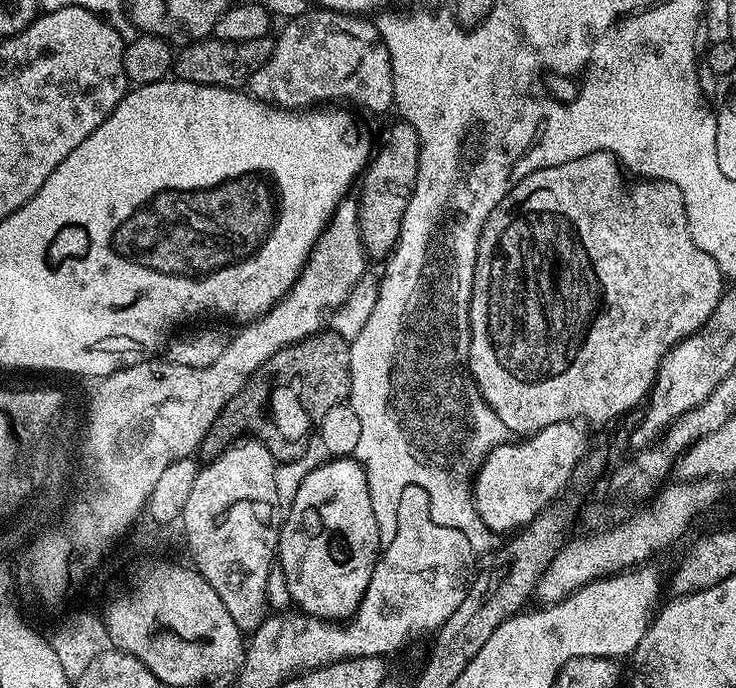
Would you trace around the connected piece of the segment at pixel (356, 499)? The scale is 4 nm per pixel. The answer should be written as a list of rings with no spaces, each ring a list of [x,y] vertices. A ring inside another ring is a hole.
[[[329,458],[322,466],[310,470],[306,482],[282,520],[278,566],[286,574],[286,586],[292,595],[291,603],[297,604],[306,616],[316,616],[329,622],[344,622],[355,616],[366,586],[370,586],[372,571],[382,552],[382,524],[378,519],[377,505],[370,500],[368,475],[355,458]]]

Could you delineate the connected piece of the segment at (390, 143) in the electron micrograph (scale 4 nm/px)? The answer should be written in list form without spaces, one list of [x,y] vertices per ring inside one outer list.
[[[397,121],[385,130],[381,146],[379,144],[363,173],[362,190],[360,196],[358,195],[359,230],[363,236],[365,251],[374,260],[385,259],[395,249],[400,237],[402,216],[417,184],[420,135],[408,121]]]

